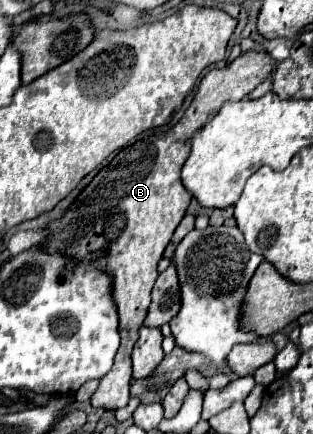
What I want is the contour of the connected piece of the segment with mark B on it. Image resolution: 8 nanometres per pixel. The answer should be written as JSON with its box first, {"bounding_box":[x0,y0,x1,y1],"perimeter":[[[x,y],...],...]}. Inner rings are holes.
{"bounding_box":[38,52,276,410],"perimeter":[[[246,52],[226,68],[210,70],[200,80],[188,110],[176,126],[162,134],[154,134],[154,140],[152,136],[146,136],[122,148],[78,194],[64,216],[48,222],[46,230],[50,234],[42,244],[38,244],[40,248],[48,254],[62,254],[72,262],[104,252],[104,256],[96,256],[94,264],[112,278],[112,298],[118,308],[118,332],[122,342],[112,370],[100,380],[98,390],[90,398],[94,408],[120,410],[130,400],[130,352],[148,312],[150,292],[158,278],[156,266],[192,200],[180,182],[180,168],[190,154],[190,138],[194,130],[214,118],[224,102],[242,100],[248,96],[272,72],[274,66],[276,62],[266,52]]]}

